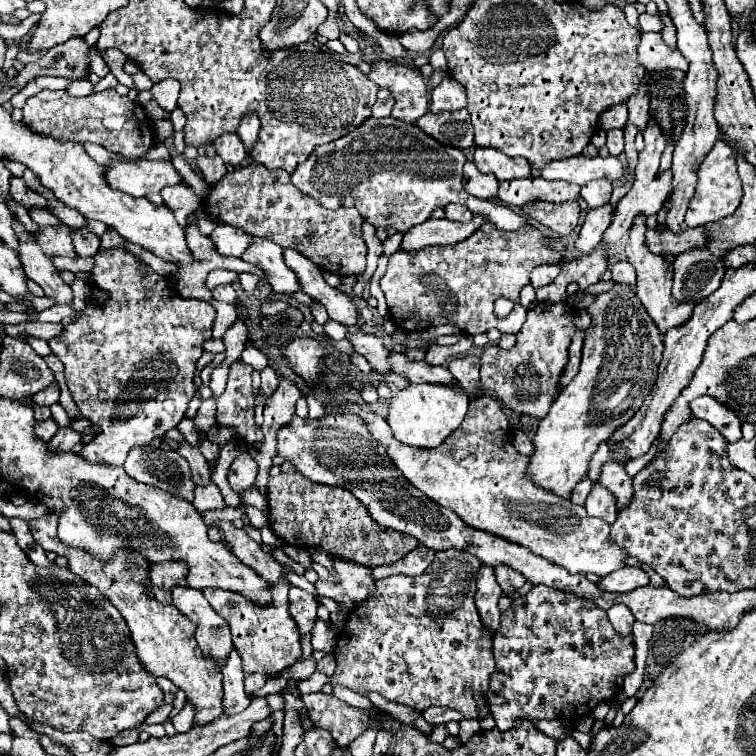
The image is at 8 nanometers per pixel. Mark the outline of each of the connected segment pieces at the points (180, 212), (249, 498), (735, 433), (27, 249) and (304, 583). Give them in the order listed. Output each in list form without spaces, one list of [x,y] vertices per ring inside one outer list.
[[[179,184],[179,186],[167,186],[161,190],[161,196],[167,204],[167,208],[175,214],[177,222],[185,228],[185,222],[187,222],[187,216],[191,212],[195,212],[201,204],[201,200],[197,198],[197,194],[187,188],[185,184]]]
[[[247,490],[247,492],[243,492],[243,496],[241,496],[247,504],[251,504],[251,506],[255,506],[255,508],[259,508],[259,510],[263,510],[263,508],[267,508],[267,500],[261,496],[261,492],[259,490]]]
[[[701,396],[691,406],[693,414],[705,422],[709,422],[727,442],[737,442],[741,438],[741,420],[735,416],[733,410],[723,406],[711,396]]]
[[[11,212],[15,222],[13,222],[13,230],[17,230],[17,240],[19,240],[19,260],[25,268],[25,276],[33,282],[37,282],[45,294],[53,300],[57,300],[57,304],[69,304],[73,298],[71,286],[67,282],[61,280],[57,268],[53,266],[53,262],[49,260],[47,254],[43,254],[41,246],[37,246],[35,236],[31,232],[25,230],[25,226],[19,222],[17,214]]]
[[[282,566],[283,573],[285,574],[286,579],[289,580],[290,584],[311,593],[314,596],[318,595],[314,584],[312,585],[312,583],[310,583],[304,576],[299,576],[293,572],[288,566]]]

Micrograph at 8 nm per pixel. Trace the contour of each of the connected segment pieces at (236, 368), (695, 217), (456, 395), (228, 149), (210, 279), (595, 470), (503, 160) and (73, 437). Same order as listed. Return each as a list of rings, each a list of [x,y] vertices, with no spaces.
[[[241,360],[231,364],[227,390],[217,398],[217,422],[237,428],[237,438],[245,440],[239,444],[255,446],[261,444],[263,432],[255,426],[255,400],[251,392],[253,368]]]
[[[715,142],[713,150],[701,162],[697,176],[699,176],[699,180],[697,180],[697,186],[695,186],[695,196],[689,204],[687,214],[685,214],[685,222],[687,222],[689,228],[705,226],[709,222],[717,222],[721,218],[731,216],[737,210],[737,206],[741,202],[741,194],[743,194],[741,178],[737,174],[735,152],[725,142]]]
[[[411,384],[399,390],[389,404],[387,424],[393,436],[415,448],[437,448],[465,418],[469,406],[467,394],[445,384]]]
[[[235,132],[233,134],[223,134],[221,138],[217,138],[213,142],[213,148],[225,162],[229,162],[233,166],[239,166],[243,160],[247,160],[249,152],[251,152],[251,150],[245,150],[243,142],[239,140],[239,136]]]
[[[217,268],[217,270],[213,270],[213,272],[207,276],[205,284],[207,284],[209,290],[213,290],[213,288],[219,286],[219,284],[233,284],[233,282],[237,280],[237,276],[239,276],[239,274],[237,274],[235,270]]]
[[[606,442],[600,444],[598,450],[592,456],[589,464],[588,477],[592,481],[593,486],[599,483],[599,475],[604,463],[610,459],[610,450]]]
[[[475,148],[473,160],[481,172],[493,174],[497,176],[497,180],[531,176],[531,166],[529,162],[525,162],[525,158],[509,158],[507,154],[501,154],[493,148]]]
[[[59,428],[59,432],[49,442],[49,450],[53,450],[53,452],[69,452],[79,442],[81,442],[79,432],[75,432],[73,428]]]

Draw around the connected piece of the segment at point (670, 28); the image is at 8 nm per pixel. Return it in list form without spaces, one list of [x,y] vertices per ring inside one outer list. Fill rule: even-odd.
[[[659,14],[659,16],[661,16],[661,20],[663,20],[663,24],[665,24],[665,30],[661,32],[661,34],[663,34],[663,40],[665,40],[669,46],[675,46],[675,26],[673,26],[671,18],[669,18],[669,16],[663,16],[663,14]]]

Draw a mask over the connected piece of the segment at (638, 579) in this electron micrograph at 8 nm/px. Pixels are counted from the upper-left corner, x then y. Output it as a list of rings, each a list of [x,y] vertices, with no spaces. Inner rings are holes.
[[[623,566],[621,570],[615,570],[613,574],[607,574],[599,580],[599,588],[607,592],[631,592],[635,588],[649,586],[651,578],[645,570],[637,566]]]

